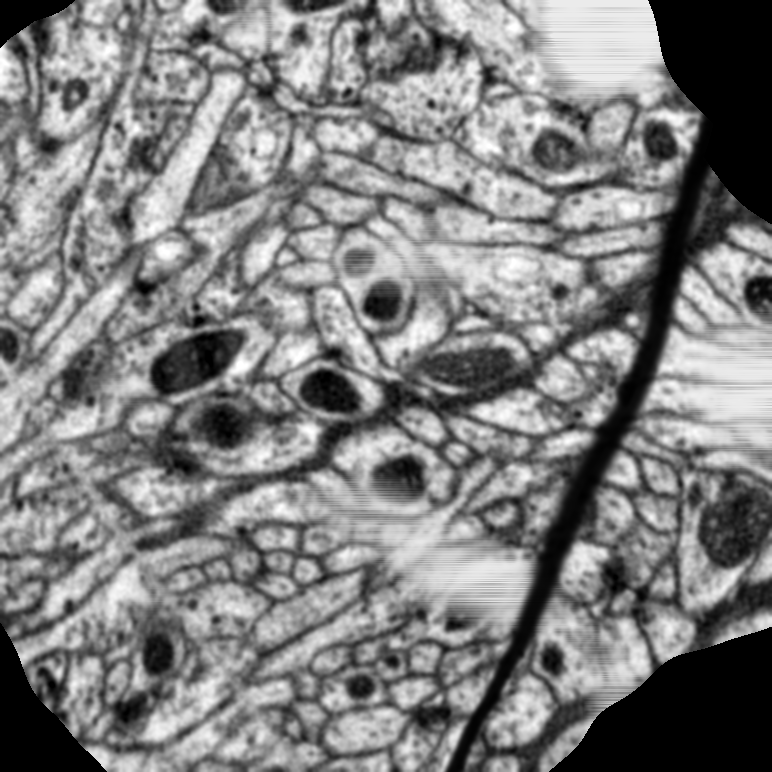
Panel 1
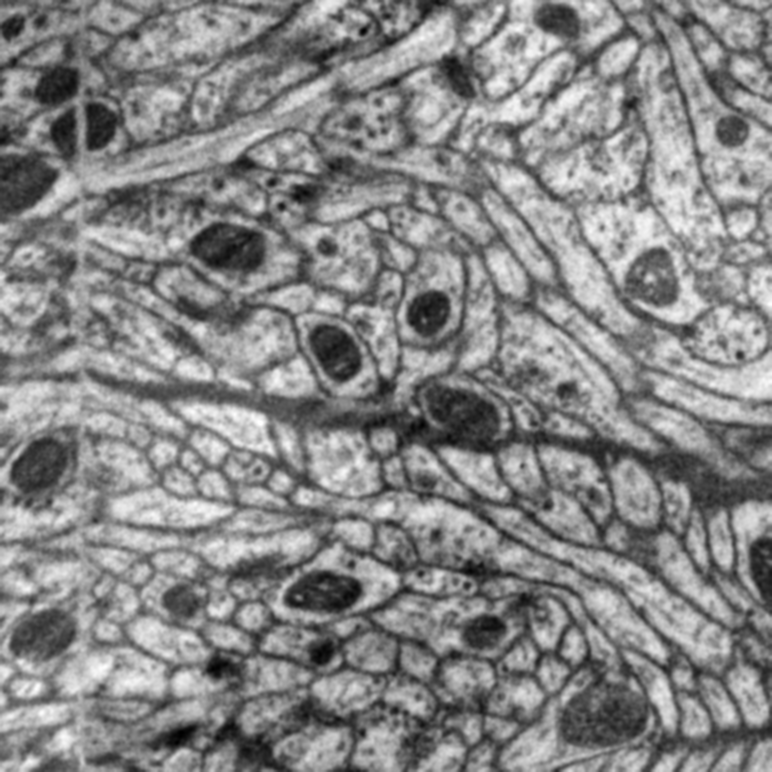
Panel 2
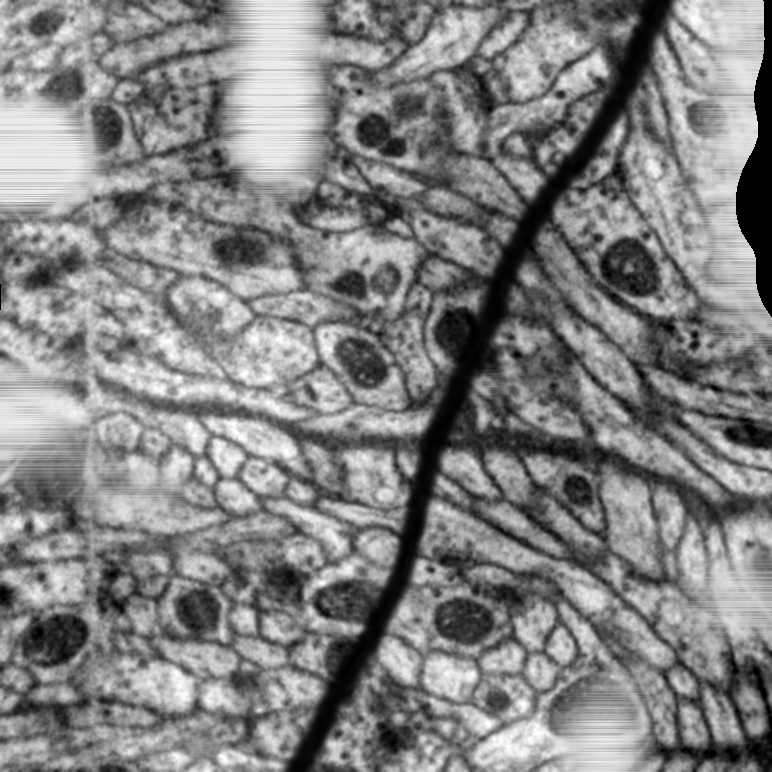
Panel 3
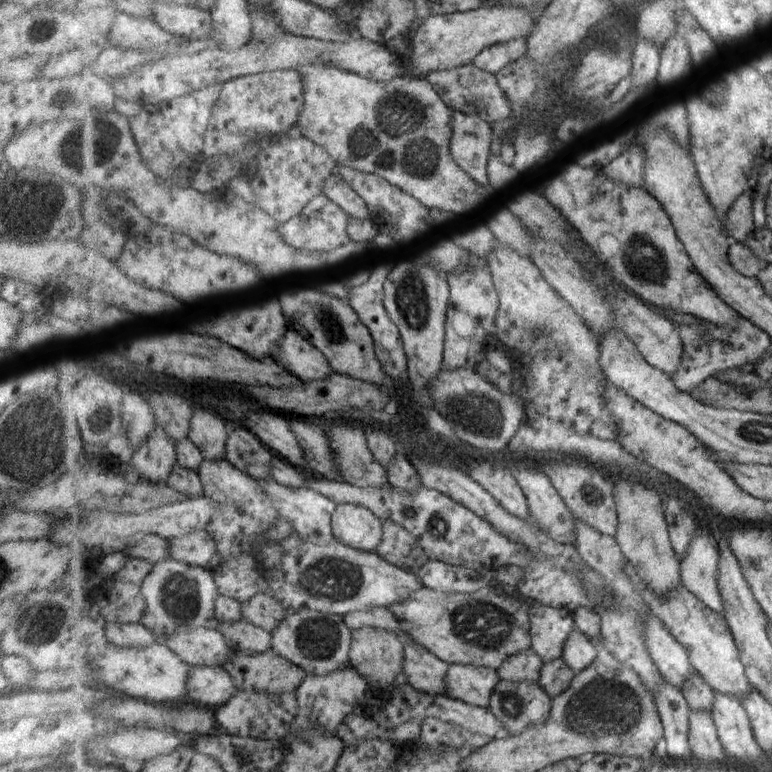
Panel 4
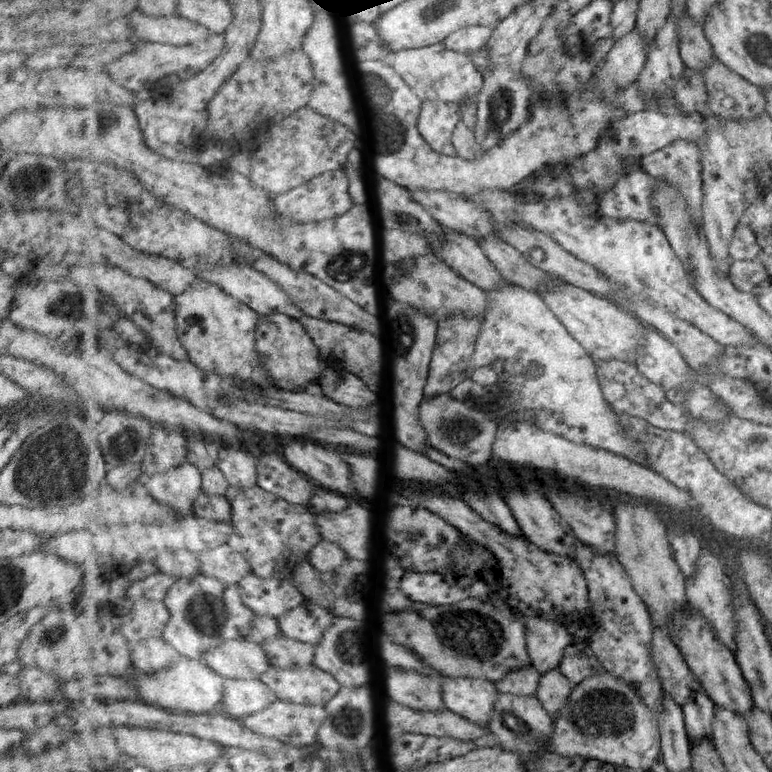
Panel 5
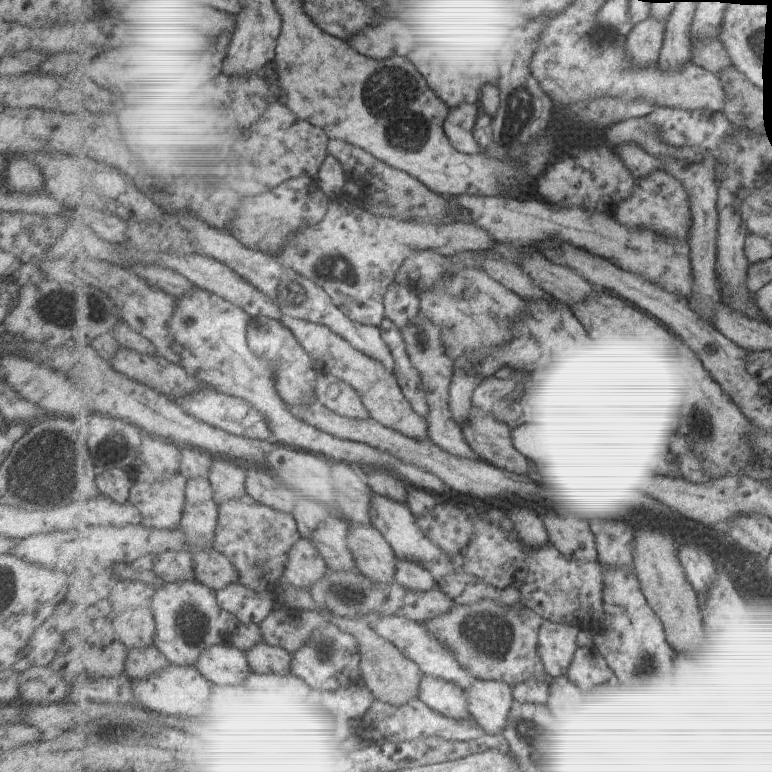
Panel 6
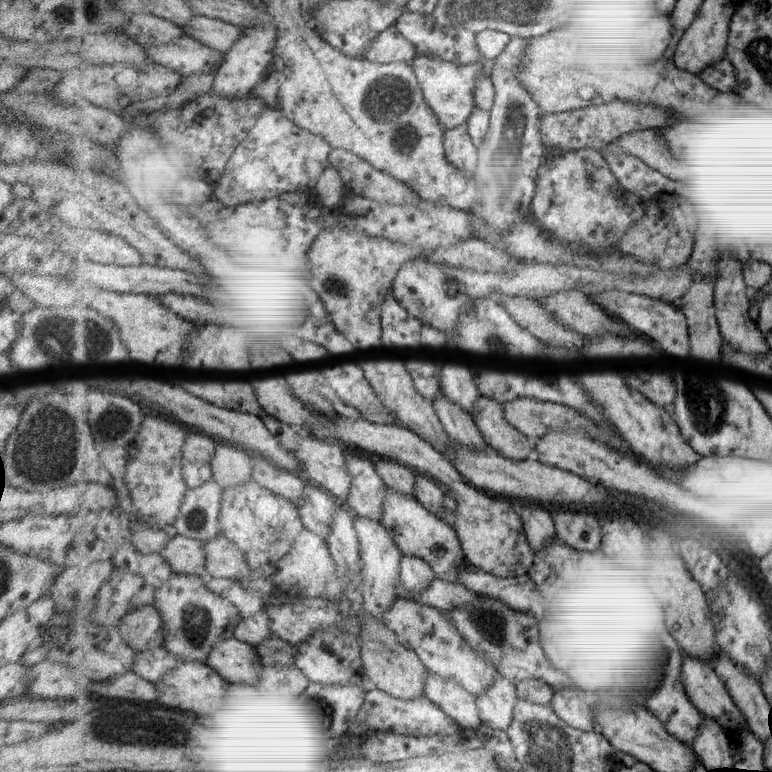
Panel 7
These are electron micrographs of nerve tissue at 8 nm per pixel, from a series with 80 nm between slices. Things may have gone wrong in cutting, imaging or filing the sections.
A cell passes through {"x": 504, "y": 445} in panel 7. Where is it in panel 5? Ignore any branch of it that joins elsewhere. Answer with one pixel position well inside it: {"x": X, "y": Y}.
{"x": 453, "y": 429}

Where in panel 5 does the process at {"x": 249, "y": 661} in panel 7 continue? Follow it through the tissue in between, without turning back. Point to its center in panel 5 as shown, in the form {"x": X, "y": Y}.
{"x": 243, "y": 660}

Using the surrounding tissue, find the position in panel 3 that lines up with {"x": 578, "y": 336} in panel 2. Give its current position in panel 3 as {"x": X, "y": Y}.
{"x": 552, "y": 324}

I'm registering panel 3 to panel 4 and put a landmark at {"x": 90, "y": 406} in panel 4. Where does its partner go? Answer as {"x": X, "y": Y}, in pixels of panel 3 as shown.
{"x": 112, "y": 439}

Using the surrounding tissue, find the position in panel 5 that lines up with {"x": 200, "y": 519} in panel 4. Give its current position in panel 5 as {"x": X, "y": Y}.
{"x": 226, "y": 534}

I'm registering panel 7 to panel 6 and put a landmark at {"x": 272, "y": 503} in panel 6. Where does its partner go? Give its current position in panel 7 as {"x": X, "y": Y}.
{"x": 273, "y": 482}

